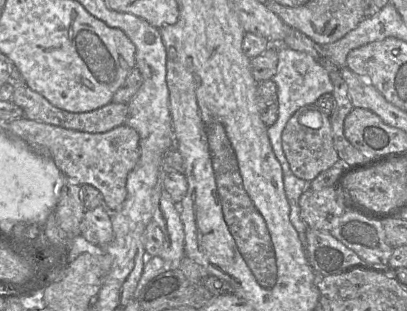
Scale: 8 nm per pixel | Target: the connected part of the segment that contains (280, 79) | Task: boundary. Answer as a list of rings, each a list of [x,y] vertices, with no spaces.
[[[271,45],[277,48],[278,64],[276,73],[271,78],[277,85],[278,117],[276,122],[269,126],[267,134],[273,152],[279,161],[283,174],[290,174],[291,169],[282,147],[282,131],[289,118],[301,107],[315,104],[317,99],[326,93],[333,92],[333,83],[327,70],[311,55],[290,49],[286,46]]]

